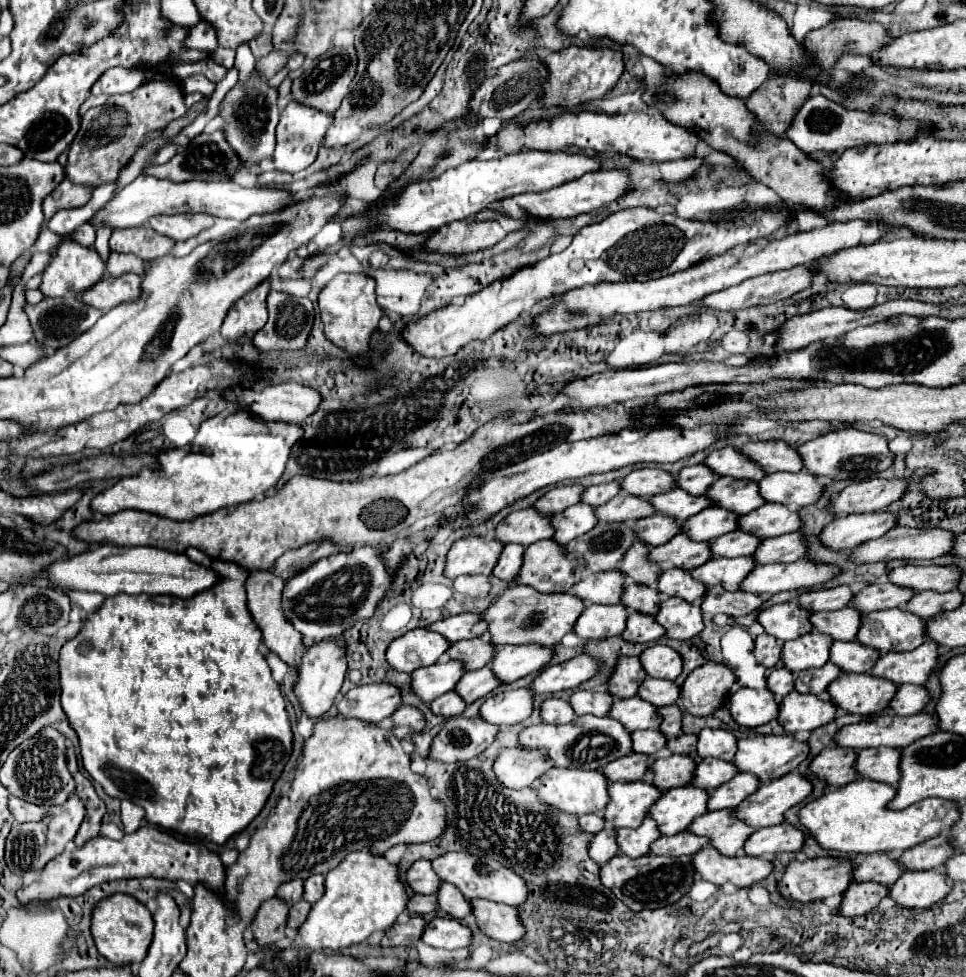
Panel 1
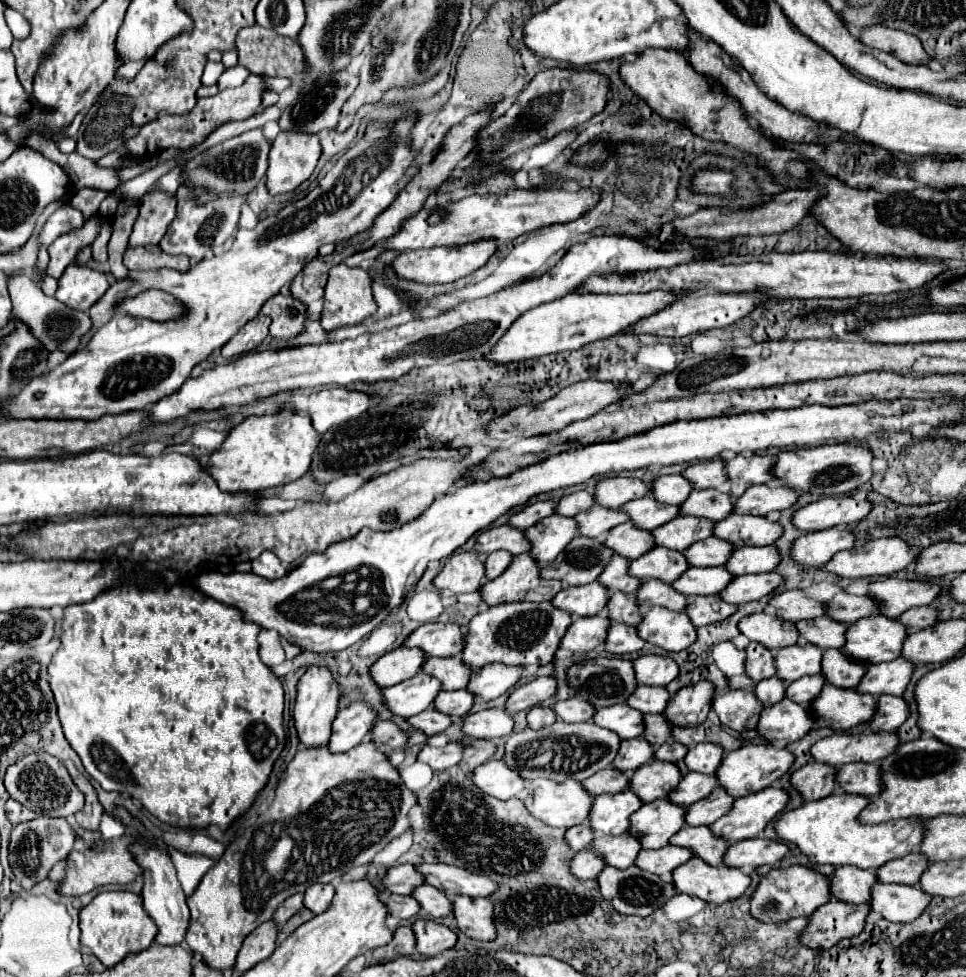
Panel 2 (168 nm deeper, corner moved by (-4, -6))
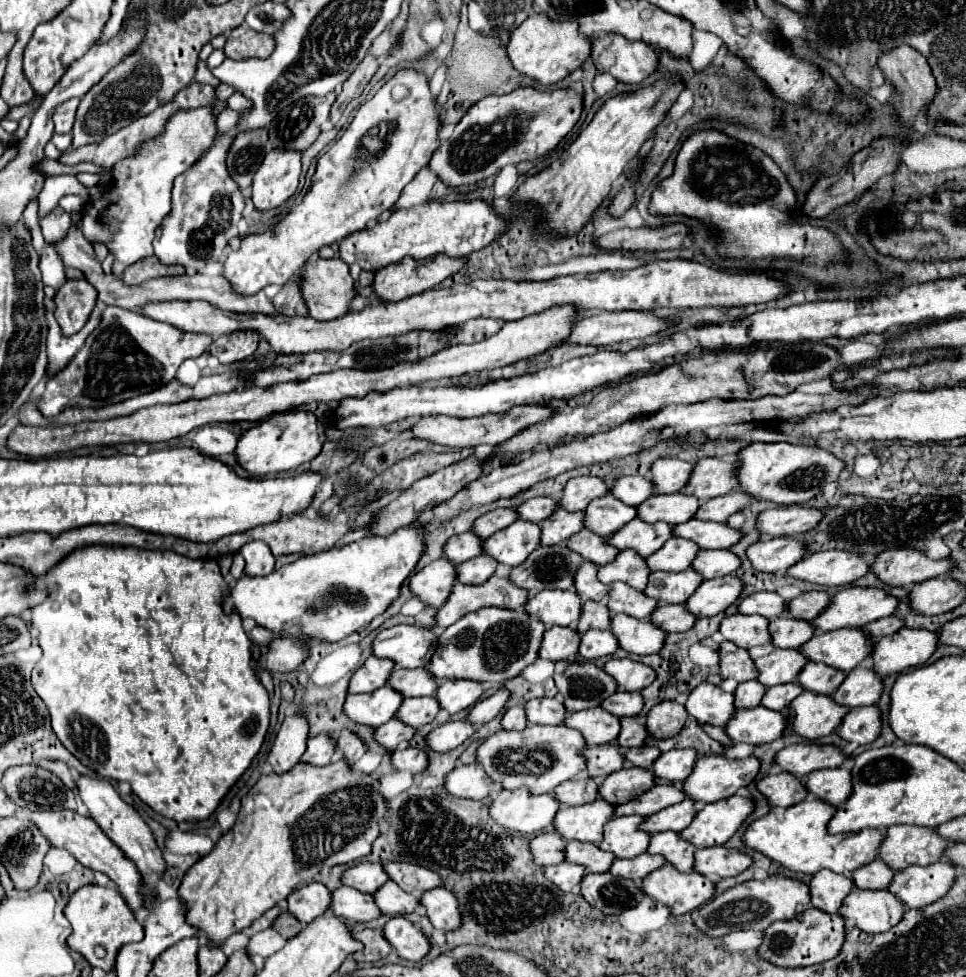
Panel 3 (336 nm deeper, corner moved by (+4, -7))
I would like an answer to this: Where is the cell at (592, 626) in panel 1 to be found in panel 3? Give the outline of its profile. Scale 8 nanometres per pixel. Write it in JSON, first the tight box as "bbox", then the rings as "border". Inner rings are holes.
{"bbox":[540,626,580,662],"border":[[[550,626],[544,632],[544,640],[540,646],[540,658],[558,662],[566,660],[570,654],[578,652],[580,646],[580,634],[576,628],[562,628],[562,626]]]}

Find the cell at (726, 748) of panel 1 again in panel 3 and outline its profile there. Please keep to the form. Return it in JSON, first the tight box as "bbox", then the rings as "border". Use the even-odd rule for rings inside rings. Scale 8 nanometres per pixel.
{"bbox":[652,750,698,784],"border":[[[670,750],[654,762],[652,772],[656,778],[666,778],[674,784],[682,784],[690,776],[690,770],[694,770],[696,758],[698,754],[694,754],[694,750]]]}

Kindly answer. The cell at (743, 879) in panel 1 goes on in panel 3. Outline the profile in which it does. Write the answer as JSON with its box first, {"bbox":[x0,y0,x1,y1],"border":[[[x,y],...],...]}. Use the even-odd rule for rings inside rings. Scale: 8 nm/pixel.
{"bbox":[642,864,716,914],"border":[[[664,864],[662,868],[648,874],[642,882],[642,890],[672,908],[672,914],[686,914],[698,910],[716,894],[716,882],[698,872],[680,872],[674,866]]]}

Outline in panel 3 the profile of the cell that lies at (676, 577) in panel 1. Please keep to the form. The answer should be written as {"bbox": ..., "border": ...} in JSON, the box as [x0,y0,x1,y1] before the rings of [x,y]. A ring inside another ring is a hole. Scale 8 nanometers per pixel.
{"bbox":[608,582,658,618],"border":[[[622,582],[610,584],[608,608],[612,614],[624,612],[624,614],[634,616],[634,618],[650,618],[656,604],[658,604],[658,600],[646,598],[646,594],[634,590],[632,586],[626,586]]]}

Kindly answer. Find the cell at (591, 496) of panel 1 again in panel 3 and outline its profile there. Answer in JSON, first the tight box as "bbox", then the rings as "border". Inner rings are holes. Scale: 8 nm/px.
{"bbox":[518,496,558,522],"border":[[[542,496],[542,498],[530,498],[524,504],[520,504],[518,518],[520,520],[530,520],[530,522],[542,522],[546,520],[554,510],[558,508],[558,500]]]}

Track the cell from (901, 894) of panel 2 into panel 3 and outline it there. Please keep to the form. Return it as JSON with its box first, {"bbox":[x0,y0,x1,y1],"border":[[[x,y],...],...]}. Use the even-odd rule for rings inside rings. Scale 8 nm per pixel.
{"bbox":[840,890,902,934],"border":[[[852,890],[840,908],[846,920],[852,920],[860,930],[868,934],[886,932],[902,920],[902,902],[890,894],[890,890]]]}

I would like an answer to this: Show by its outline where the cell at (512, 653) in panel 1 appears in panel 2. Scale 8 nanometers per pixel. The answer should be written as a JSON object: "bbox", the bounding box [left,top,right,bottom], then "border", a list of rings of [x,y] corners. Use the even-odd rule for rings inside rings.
{"bbox":[466,665,522,701],"border":[[[486,665],[480,671],[474,671],[470,675],[466,691],[470,689],[470,693],[476,699],[492,701],[504,695],[510,687],[514,687],[516,681],[520,679],[520,673],[522,673],[522,667],[510,669],[508,665]]]}

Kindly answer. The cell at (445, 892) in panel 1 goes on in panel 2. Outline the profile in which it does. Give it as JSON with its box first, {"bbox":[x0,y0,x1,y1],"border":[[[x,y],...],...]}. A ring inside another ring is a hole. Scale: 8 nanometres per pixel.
{"bbox":[410,885,450,919],"border":[[[418,885],[410,897],[414,897],[420,905],[420,909],[424,913],[428,913],[430,917],[438,919],[438,917],[446,917],[450,915],[450,899],[444,893],[438,893],[438,889],[430,887],[430,885]]]}

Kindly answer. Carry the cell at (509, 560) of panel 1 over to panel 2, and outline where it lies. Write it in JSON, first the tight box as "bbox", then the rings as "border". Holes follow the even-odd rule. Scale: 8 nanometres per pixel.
{"bbox":[484,551,512,581],"border":[[[494,551],[494,553],[490,553],[490,555],[486,557],[486,561],[484,561],[486,581],[490,581],[490,579],[498,577],[500,573],[504,573],[506,567],[510,565],[510,561],[512,561],[512,555],[506,553],[506,551]]]}

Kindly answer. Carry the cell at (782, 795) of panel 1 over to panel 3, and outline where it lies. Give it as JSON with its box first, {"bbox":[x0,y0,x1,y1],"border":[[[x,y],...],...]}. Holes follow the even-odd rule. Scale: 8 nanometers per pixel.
{"bbox":[680,796,756,848],"border":[[[730,796],[728,800],[706,804],[680,836],[694,842],[696,848],[722,846],[738,832],[740,824],[746,822],[754,808],[756,804],[752,796]]]}

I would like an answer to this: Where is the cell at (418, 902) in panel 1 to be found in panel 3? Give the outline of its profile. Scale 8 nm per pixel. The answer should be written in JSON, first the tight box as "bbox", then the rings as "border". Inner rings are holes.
{"bbox":[332,886,382,922],"border":[[[342,886],[332,892],[332,910],[340,918],[354,922],[370,922],[382,916],[372,894],[362,894],[350,886]]]}

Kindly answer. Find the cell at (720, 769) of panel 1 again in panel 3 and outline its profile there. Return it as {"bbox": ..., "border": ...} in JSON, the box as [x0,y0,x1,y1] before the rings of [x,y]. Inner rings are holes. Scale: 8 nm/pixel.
{"bbox":[614,784,686,816],"border":[[[666,784],[666,786],[654,786],[636,800],[630,800],[626,804],[616,806],[614,816],[628,816],[628,814],[642,814],[652,816],[658,810],[672,806],[676,802],[682,802],[686,794],[682,794],[682,784]]]}

